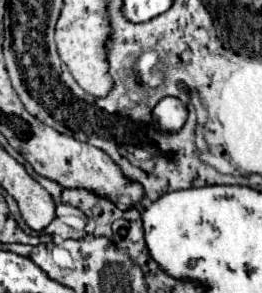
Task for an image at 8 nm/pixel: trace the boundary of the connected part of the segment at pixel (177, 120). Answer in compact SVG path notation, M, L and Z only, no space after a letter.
M165 97L153 107L151 115L163 133L177 133L187 121L187 107L177 97Z

